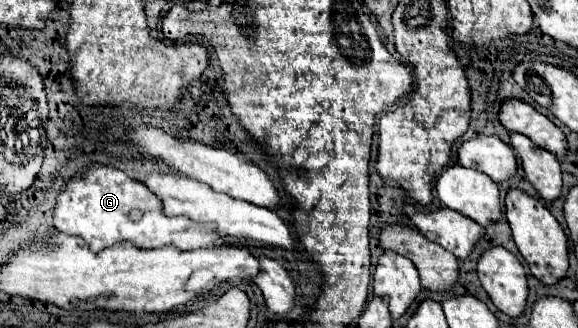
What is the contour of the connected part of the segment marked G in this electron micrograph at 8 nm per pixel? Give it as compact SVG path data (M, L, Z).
M89 162L81 172L75 172L71 178L65 180L53 208L53 226L59 232L81 236L93 252L99 252L119 242L129 242L141 250L151 250L159 246L193 250L225 244L225 240L217 236L211 226L193 224L183 216L165 216L161 212L159 198L151 194L145 184L101 162Z

